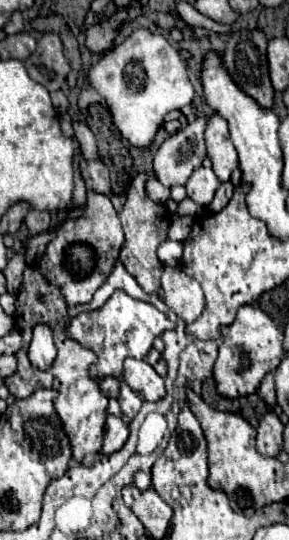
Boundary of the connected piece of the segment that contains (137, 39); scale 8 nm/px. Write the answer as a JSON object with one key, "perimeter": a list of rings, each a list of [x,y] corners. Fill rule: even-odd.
{"perimeter":[[[134,29],[122,45],[116,45],[88,71],[86,81],[100,89],[100,94],[110,102],[116,127],[122,137],[136,147],[150,145],[156,131],[162,127],[164,115],[190,105],[194,99],[194,87],[188,81],[186,63],[160,33],[152,33],[148,29]]]}

